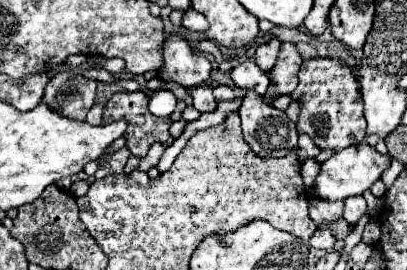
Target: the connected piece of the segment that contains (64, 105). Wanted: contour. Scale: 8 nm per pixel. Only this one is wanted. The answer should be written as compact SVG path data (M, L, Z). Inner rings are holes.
M57 73L45 89L43 101L57 113L73 119L85 119L95 103L95 81L75 73Z

